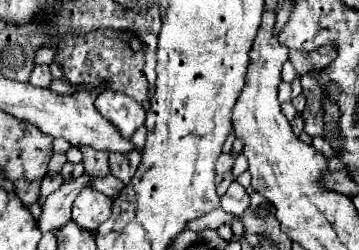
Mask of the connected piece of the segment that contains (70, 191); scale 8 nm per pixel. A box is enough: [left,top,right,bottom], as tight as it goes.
[38,175,94,231]

